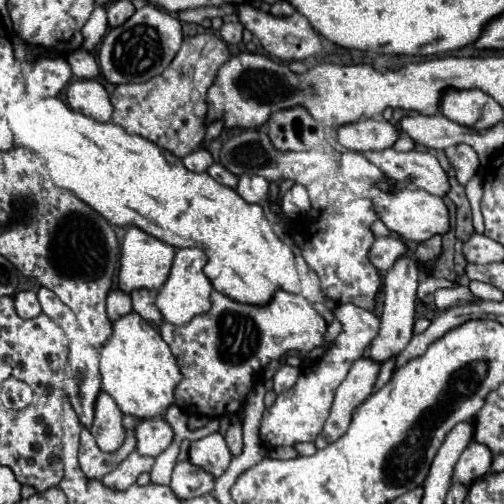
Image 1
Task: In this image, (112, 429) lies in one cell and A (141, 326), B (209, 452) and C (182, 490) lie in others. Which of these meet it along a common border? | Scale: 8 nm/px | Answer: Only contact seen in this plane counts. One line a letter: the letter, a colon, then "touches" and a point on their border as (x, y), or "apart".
A: touches (114, 401)
B: apart
C: apart

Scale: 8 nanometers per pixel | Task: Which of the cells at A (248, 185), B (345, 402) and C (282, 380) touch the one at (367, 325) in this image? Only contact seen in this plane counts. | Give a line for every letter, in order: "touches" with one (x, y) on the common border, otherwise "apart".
A: apart
B: touches (335, 393)
C: touches (292, 384)

